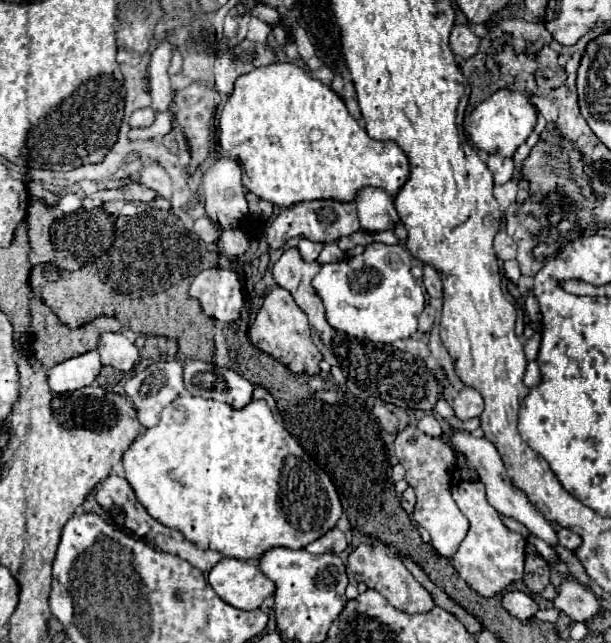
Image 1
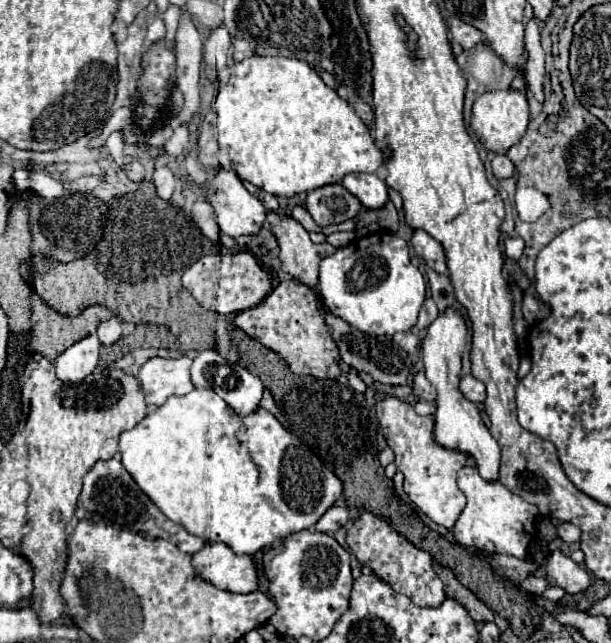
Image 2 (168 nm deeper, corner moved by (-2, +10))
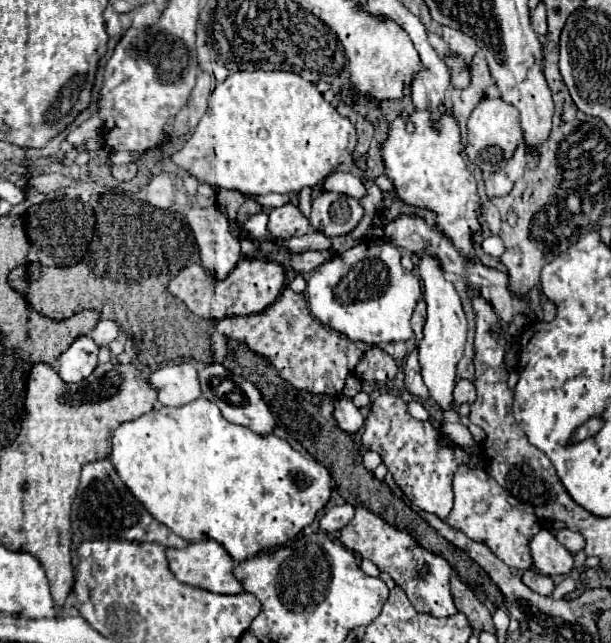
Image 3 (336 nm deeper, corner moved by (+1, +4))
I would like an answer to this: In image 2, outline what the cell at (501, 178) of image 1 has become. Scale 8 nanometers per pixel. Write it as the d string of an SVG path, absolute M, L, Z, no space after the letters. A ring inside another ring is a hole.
M505 154L495 156L495 158L493 158L493 162L491 162L491 168L493 168L493 176L495 176L497 180L511 178L511 176L513 176L513 172L515 172L513 162L511 162Z

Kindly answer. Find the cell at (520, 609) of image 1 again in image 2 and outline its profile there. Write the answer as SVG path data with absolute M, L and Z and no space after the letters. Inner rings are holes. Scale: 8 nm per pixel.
M531 574L531 576L527 576L527 578L521 582L521 588L525 588L525 590L531 592L531 594L541 596L541 594L549 588L549 580L543 578L543 576L535 576L535 574Z

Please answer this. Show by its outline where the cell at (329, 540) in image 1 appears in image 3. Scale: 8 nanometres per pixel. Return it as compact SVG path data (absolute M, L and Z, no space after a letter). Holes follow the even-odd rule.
M342 504L342 506L332 506L326 510L326 514L320 518L320 530L330 534L342 530L350 520L354 518L354 506Z

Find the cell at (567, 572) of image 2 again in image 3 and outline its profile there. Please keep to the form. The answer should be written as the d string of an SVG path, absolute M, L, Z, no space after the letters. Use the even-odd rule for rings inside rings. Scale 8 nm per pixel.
M540 530L540 534L534 536L530 552L534 566L546 576L568 576L574 568L570 552L548 530Z

